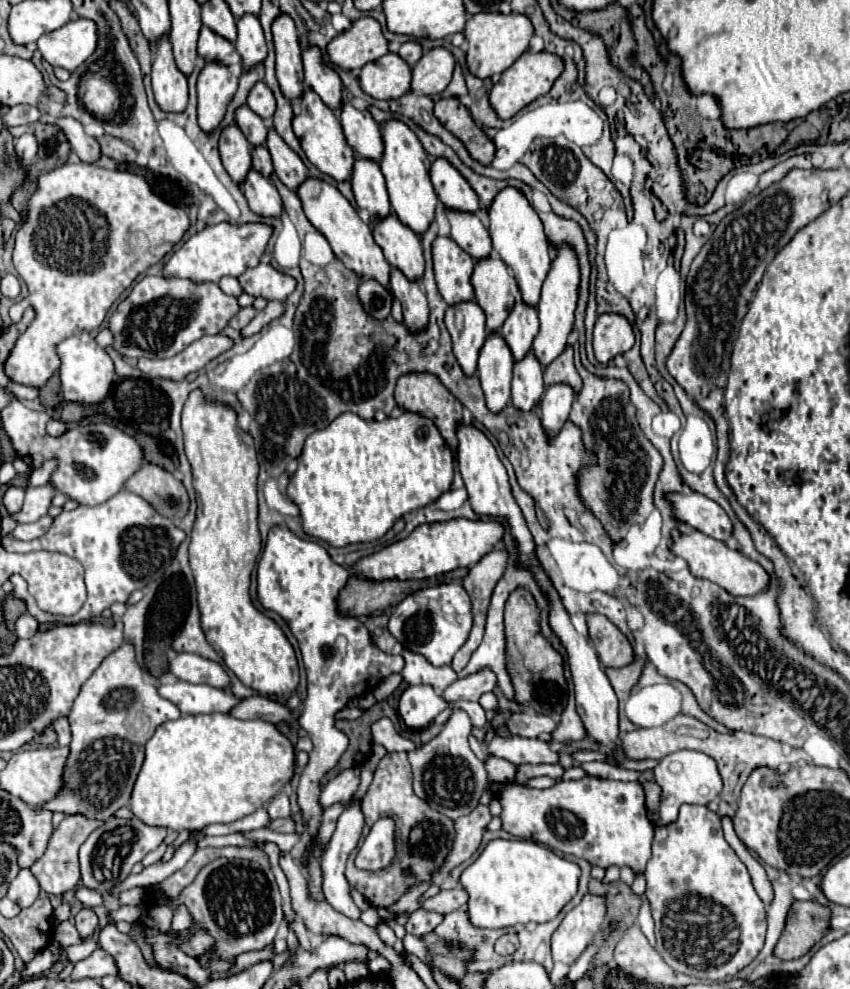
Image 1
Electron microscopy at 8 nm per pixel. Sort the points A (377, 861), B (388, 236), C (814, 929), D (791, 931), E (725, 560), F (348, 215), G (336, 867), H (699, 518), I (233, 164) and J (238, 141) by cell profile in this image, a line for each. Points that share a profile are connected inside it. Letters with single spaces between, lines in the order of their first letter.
A
B
C D
E
F
G
H
I J

